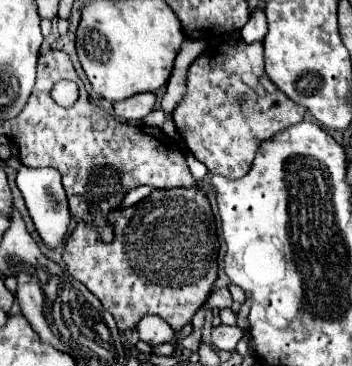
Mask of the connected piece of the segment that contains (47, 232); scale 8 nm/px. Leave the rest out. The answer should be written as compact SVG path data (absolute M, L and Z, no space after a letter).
M20 167L18 175L16 175L16 185L22 191L22 197L26 201L28 213L36 225L38 235L42 237L42 241L50 247L56 249L64 243L64 237L68 233L72 215L68 209L68 199L66 199L66 191L62 187L60 181L60 173L52 167L40 167L40 169L28 169L28 167Z

